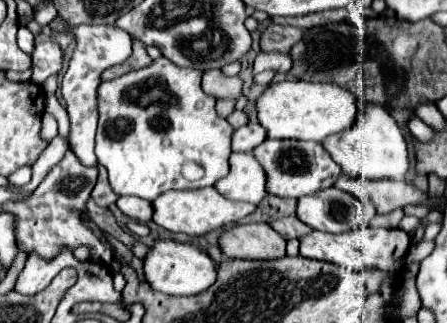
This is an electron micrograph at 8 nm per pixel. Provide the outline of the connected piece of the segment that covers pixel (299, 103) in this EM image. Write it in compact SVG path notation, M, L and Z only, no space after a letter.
M281 81L257 99L259 123L267 129L269 139L309 139L321 143L325 137L351 129L357 117L357 97L333 83Z

